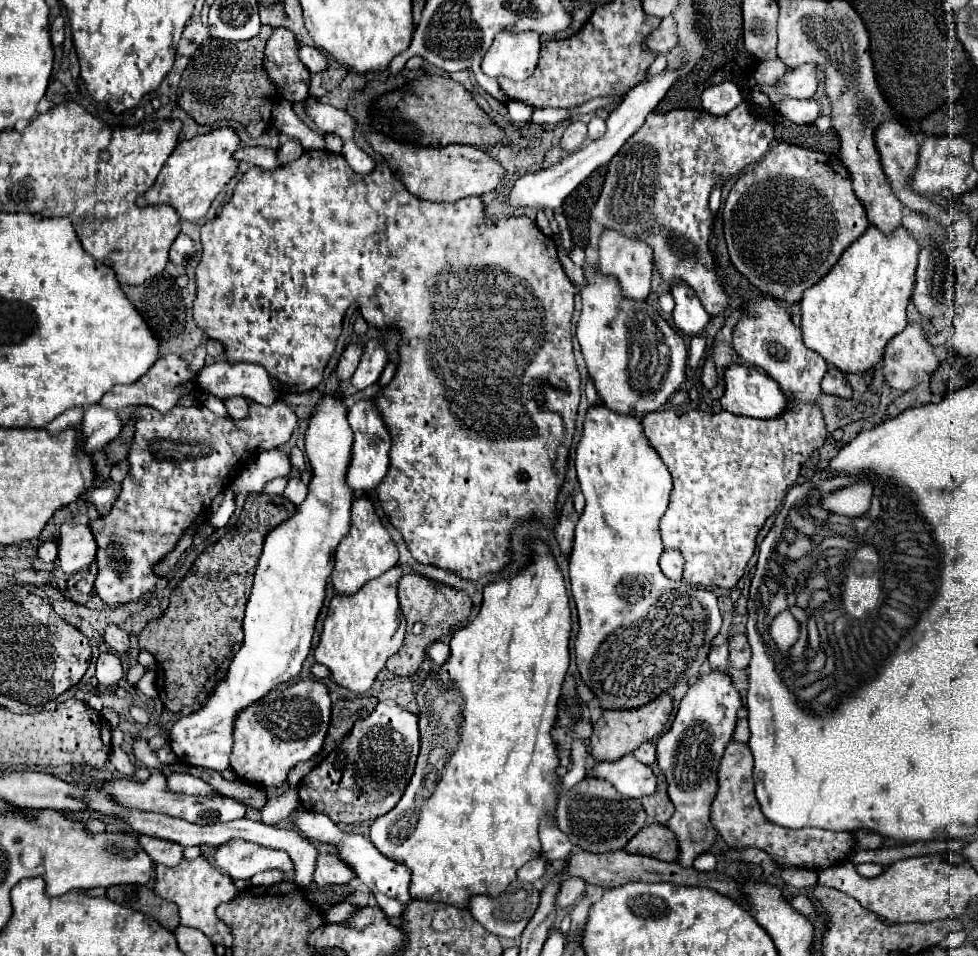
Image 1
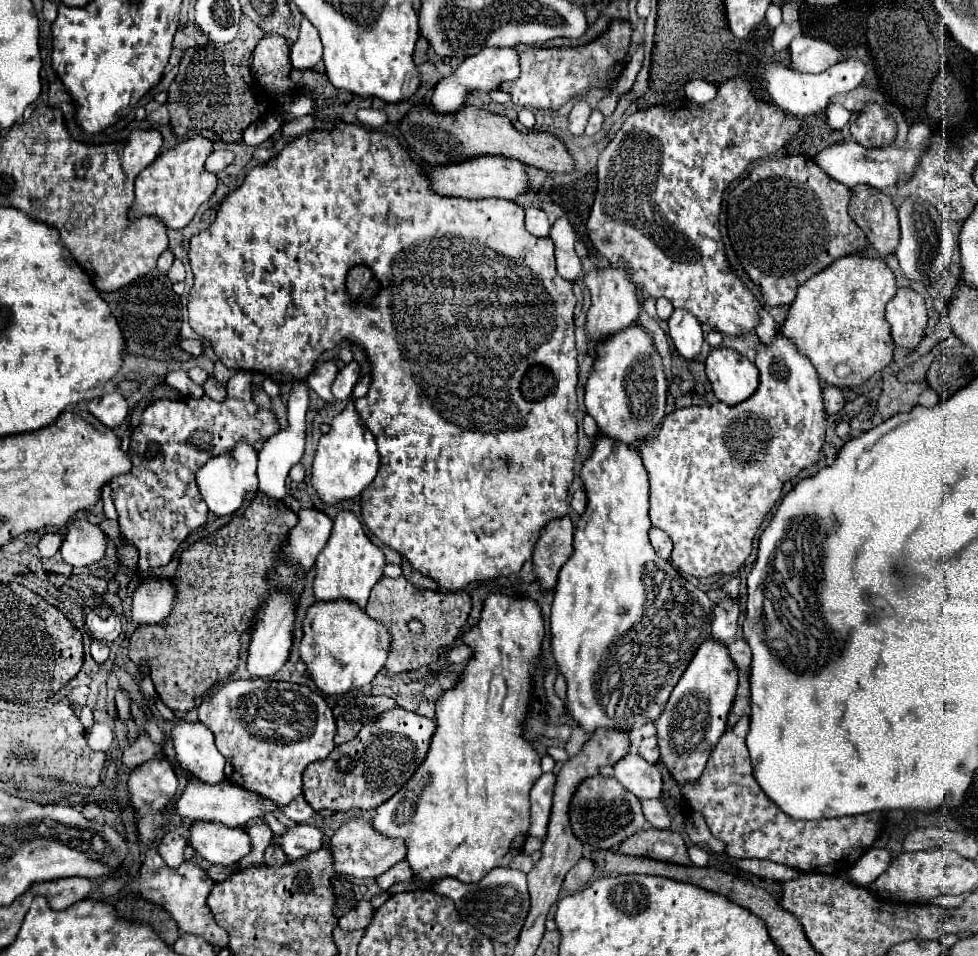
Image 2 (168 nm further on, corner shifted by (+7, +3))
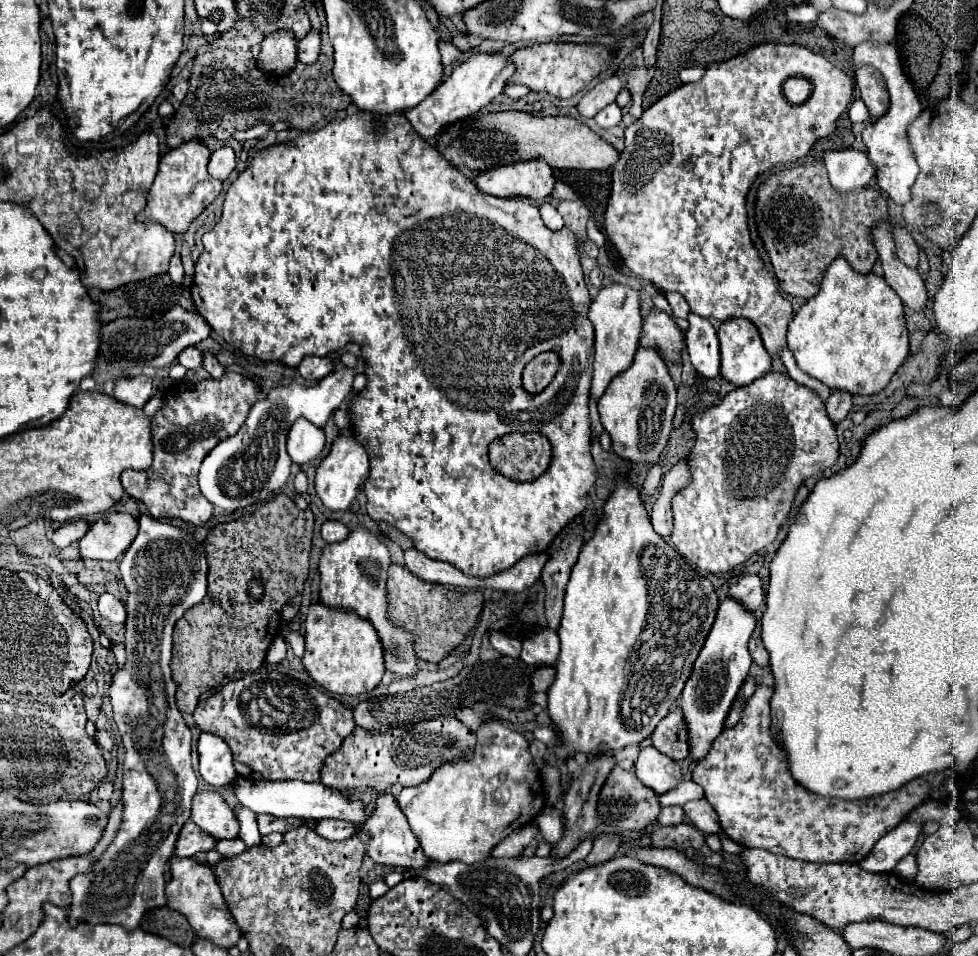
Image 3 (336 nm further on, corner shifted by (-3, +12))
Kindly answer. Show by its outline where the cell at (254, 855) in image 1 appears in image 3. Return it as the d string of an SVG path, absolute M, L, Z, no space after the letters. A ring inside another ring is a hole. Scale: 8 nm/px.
M198 792L192 800L192 820L196 826L216 840L236 840L240 824L232 808L218 792Z

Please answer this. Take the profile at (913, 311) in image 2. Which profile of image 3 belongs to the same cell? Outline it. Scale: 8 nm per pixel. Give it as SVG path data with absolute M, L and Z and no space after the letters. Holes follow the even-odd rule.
M882 222L876 228L874 244L878 248L882 268L884 268L884 280L888 282L888 286L892 286L892 290L900 296L904 306L916 312L924 312L928 304L928 292L926 292L924 280L914 268L898 260L894 240L888 230L888 222Z

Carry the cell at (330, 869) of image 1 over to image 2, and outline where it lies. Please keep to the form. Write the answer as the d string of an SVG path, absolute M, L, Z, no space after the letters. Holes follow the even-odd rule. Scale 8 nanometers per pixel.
M356 817L344 823L332 835L328 849L334 855L334 869L342 875L352 875L352 877L378 877L380 873L386 873L390 867L394 867L398 861L404 861L406 857L404 841L384 837L382 833L374 831L372 821L366 817Z

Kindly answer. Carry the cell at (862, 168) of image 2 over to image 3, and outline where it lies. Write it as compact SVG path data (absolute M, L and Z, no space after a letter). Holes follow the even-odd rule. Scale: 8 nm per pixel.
M854 148L832 150L832 152L824 152L822 160L828 170L830 182L840 192L850 192L852 188L866 186L876 176L876 166L862 150L854 150Z

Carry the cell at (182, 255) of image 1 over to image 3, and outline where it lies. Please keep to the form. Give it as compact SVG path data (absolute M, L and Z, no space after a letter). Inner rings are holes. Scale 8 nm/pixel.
M174 254L172 258L170 258L170 278L172 278L172 282L176 284L176 286L182 286L182 276L184 276L184 268L182 268L182 260L180 260L180 256L178 254Z

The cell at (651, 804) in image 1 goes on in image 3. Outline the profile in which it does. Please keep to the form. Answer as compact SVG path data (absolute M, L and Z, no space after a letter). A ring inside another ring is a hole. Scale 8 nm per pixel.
M668 806L662 808L660 816L658 816L658 824L660 826L676 826L684 822L684 810L680 806Z

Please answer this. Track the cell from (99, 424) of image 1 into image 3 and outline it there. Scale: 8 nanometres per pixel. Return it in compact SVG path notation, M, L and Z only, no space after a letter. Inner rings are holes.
M130 376L130 378L120 378L114 382L112 398L116 398L122 404L142 408L148 398L152 396L152 378L150 376Z

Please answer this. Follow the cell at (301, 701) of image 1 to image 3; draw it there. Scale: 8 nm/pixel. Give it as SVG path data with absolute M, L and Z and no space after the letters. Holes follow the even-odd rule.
M250 672L238 680L228 682L220 692L212 694L200 702L194 710L194 722L204 730L222 736L232 754L234 768L244 778L264 778L264 780L320 780L320 768L326 756L336 752L342 740L354 730L352 710L344 708L338 700L326 696L320 688L284 676L280 672Z

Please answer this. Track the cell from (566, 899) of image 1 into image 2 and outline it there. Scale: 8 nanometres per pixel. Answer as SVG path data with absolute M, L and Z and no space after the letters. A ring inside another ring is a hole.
M582 857L582 859L568 871L562 887L564 887L568 893L576 893L576 891L580 891L580 889L584 889L584 887L588 885L588 881L590 881L592 875L594 875L594 871L596 871L594 861L588 859L588 857Z

